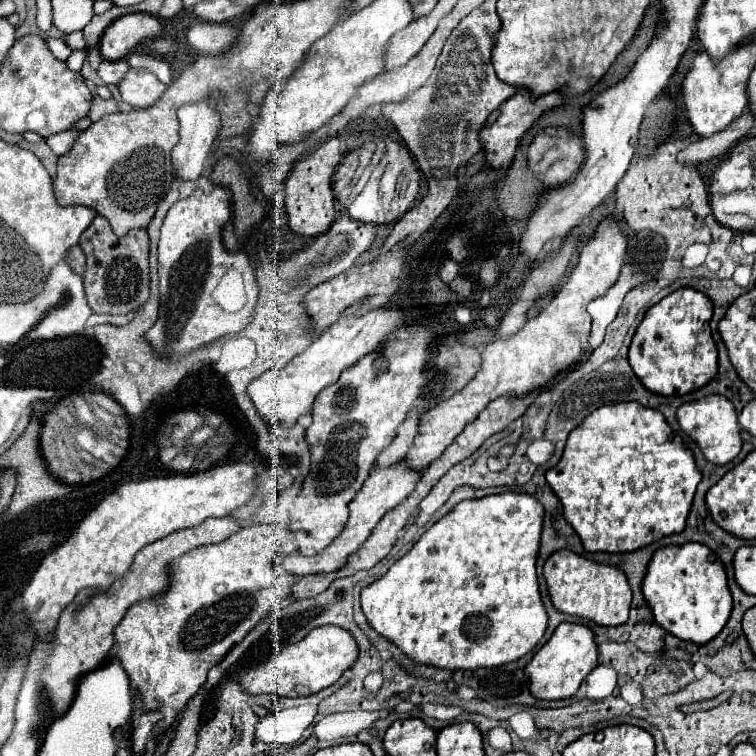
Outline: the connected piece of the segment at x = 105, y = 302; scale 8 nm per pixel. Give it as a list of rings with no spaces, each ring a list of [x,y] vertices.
[[[95,217],[79,239],[87,257],[83,287],[89,307],[95,313],[125,315],[141,307],[149,297],[149,235],[147,229],[131,229],[125,237],[117,237],[105,217]]]

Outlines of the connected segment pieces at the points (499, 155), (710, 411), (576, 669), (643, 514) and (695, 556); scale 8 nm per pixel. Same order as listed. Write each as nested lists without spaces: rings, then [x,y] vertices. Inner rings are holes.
[[[519,89],[513,97],[509,97],[495,113],[491,113],[491,117],[487,119],[487,125],[483,127],[483,131],[479,133],[479,139],[483,143],[483,149],[487,153],[487,161],[491,167],[495,169],[507,169],[513,155],[515,155],[515,147],[519,145],[521,137],[535,125],[535,121],[549,109],[555,109],[559,105],[563,105],[563,93],[561,91],[553,91],[549,95],[541,95],[531,99],[531,91],[529,89]]]
[[[707,395],[699,401],[683,403],[677,409],[677,421],[681,431],[695,441],[695,445],[701,449],[707,461],[715,465],[725,465],[731,459],[735,459],[741,451],[741,435],[739,435],[739,425],[737,425],[737,413],[731,401],[727,401],[721,395]]]
[[[561,623],[551,639],[533,655],[525,667],[529,677],[529,691],[535,699],[567,699],[575,695],[583,679],[597,667],[597,645],[589,627],[579,623]]]
[[[639,403],[599,407],[569,433],[563,457],[547,471],[547,483],[563,505],[565,521],[577,531],[585,551],[631,553],[661,537],[681,533],[689,515],[701,473],[687,447],[675,439],[665,417]]]
[[[685,543],[655,551],[641,583],[643,597],[653,613],[655,625],[681,641],[705,645],[725,627],[733,601],[727,575],[711,549],[701,543]]]

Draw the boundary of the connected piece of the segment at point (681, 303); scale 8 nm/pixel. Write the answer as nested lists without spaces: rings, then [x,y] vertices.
[[[691,287],[677,289],[645,313],[629,347],[629,365],[647,389],[665,397],[685,395],[701,389],[717,375],[717,347],[709,329],[711,315],[711,299]]]

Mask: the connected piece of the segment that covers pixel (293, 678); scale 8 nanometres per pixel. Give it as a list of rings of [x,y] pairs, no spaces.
[[[315,627],[299,643],[287,645],[283,651],[275,653],[261,665],[239,673],[237,683],[243,691],[247,691],[247,695],[273,693],[279,697],[309,697],[333,685],[343,675],[343,671],[347,671],[353,665],[357,653],[359,651],[355,639],[341,627]]]

